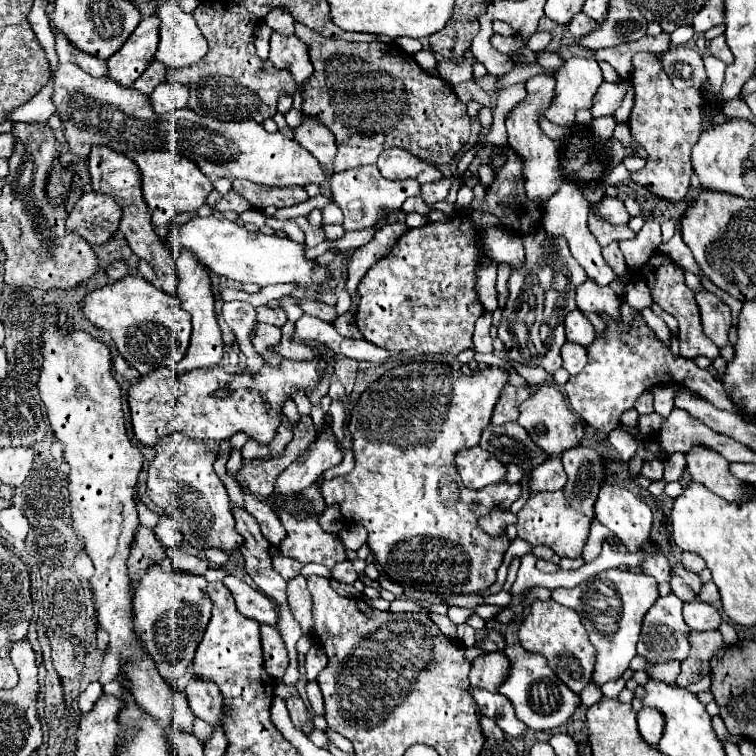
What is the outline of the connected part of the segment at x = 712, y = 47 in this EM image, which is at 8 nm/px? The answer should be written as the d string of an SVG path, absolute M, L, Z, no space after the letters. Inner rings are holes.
M723 35L715 37L715 39L709 43L709 51L711 51L711 55L713 55L713 57L721 59L723 63L727 63L727 65L731 65L731 63L733 63L733 55L729 53L729 47L725 45L725 37L723 37Z

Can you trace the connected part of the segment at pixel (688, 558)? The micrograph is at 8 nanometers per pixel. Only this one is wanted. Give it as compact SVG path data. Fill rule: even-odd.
M683 553L683 565L685 565L685 569L695 571L695 573L701 573L705 569L705 561L701 557L697 557L695 553Z

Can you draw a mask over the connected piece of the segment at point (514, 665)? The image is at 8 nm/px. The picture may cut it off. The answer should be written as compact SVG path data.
M513 645L513 647L505 647L505 655L511 661L511 675L505 681L505 685L501 685L501 695L505 695L513 707L517 717L535 731L543 731L543 729L555 729L559 725L563 725L573 711L579 705L579 695L573 693L547 665L545 657L539 653L529 653L525 651L521 645Z

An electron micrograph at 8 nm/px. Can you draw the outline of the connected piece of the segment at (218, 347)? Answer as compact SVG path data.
M181 249L177 257L177 275L179 275L179 299L183 303L183 309L193 317L193 335L191 335L191 345L187 349L187 355L177 363L176 371L185 373L189 369L201 369L201 367L213 367L221 361L223 357L223 339L221 339L221 329L217 325L215 317L215 297L213 297L213 287L211 287L211 271L201 265L189 249Z

